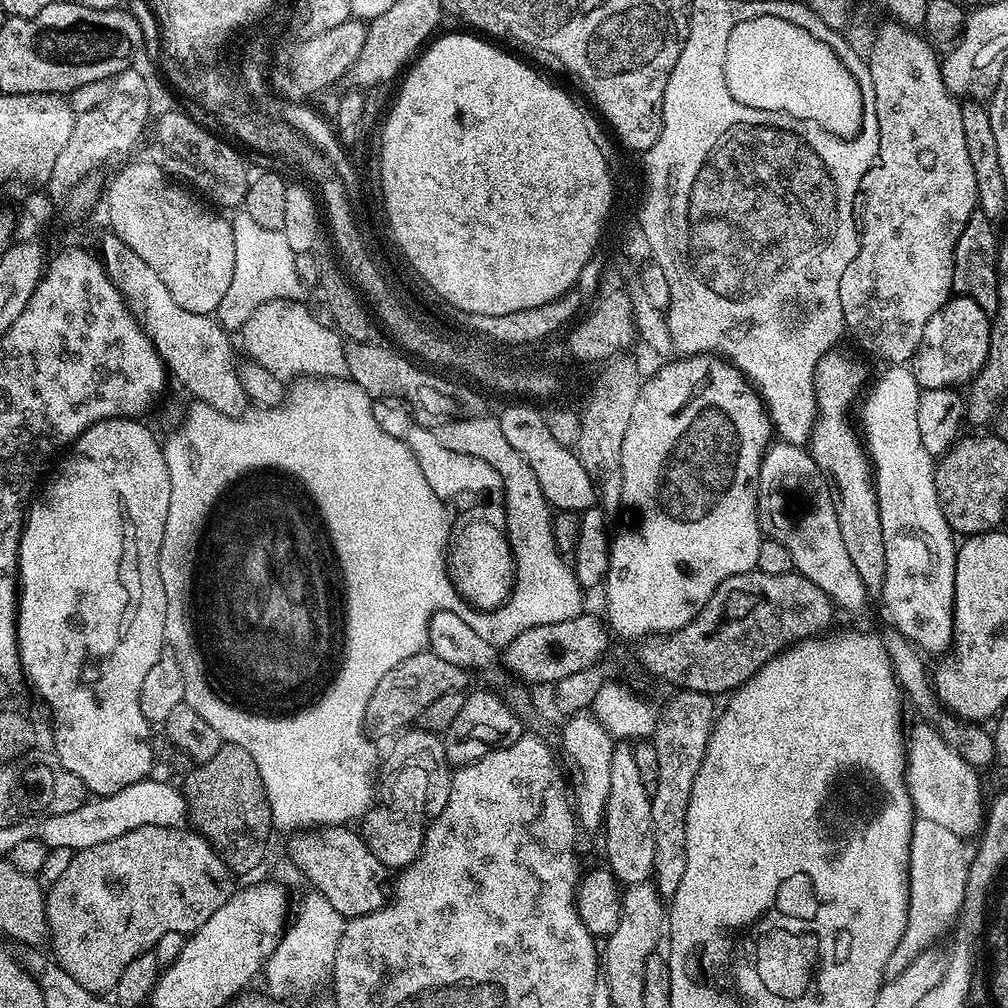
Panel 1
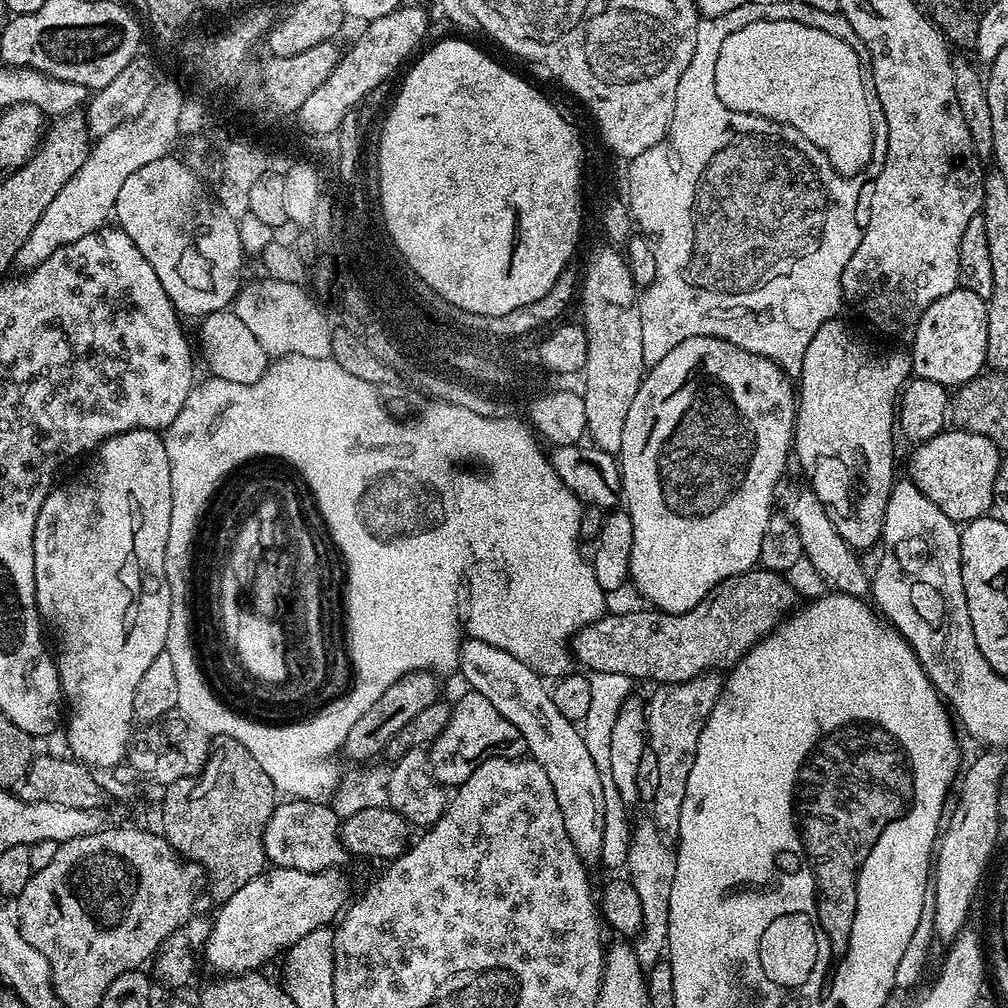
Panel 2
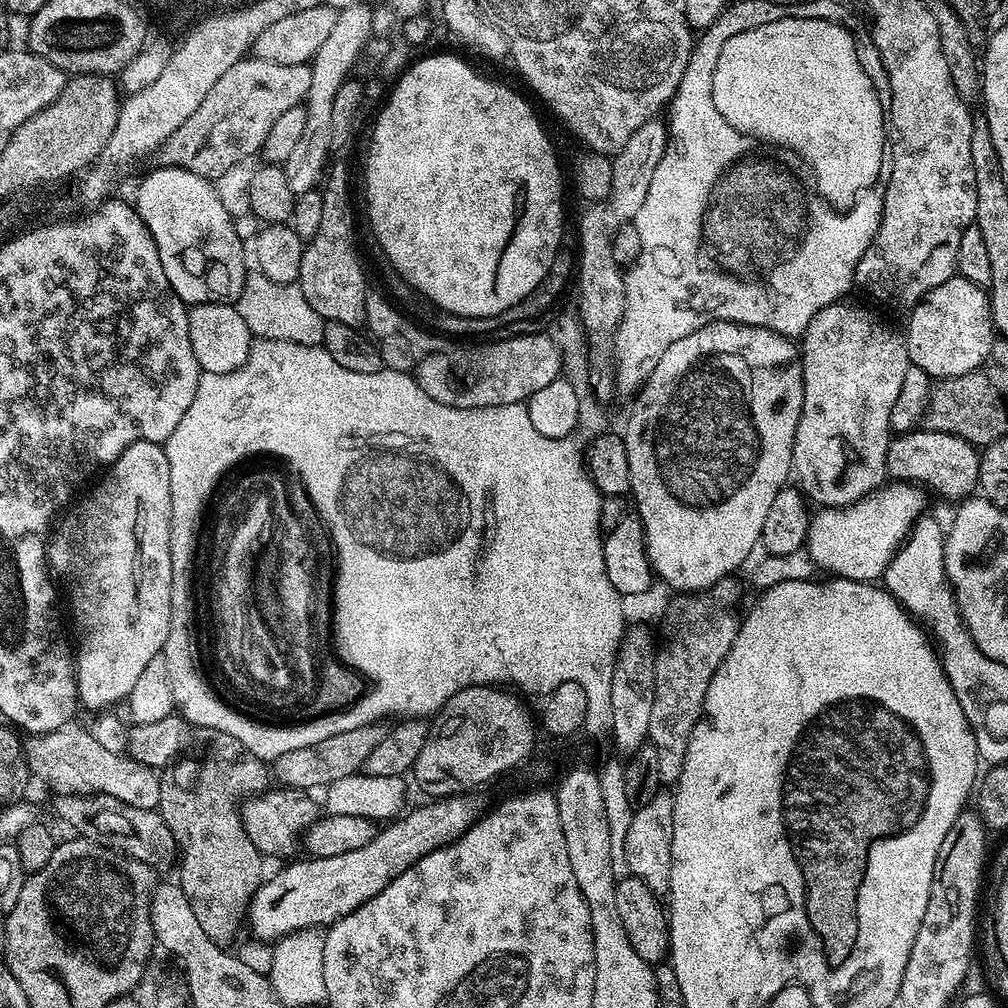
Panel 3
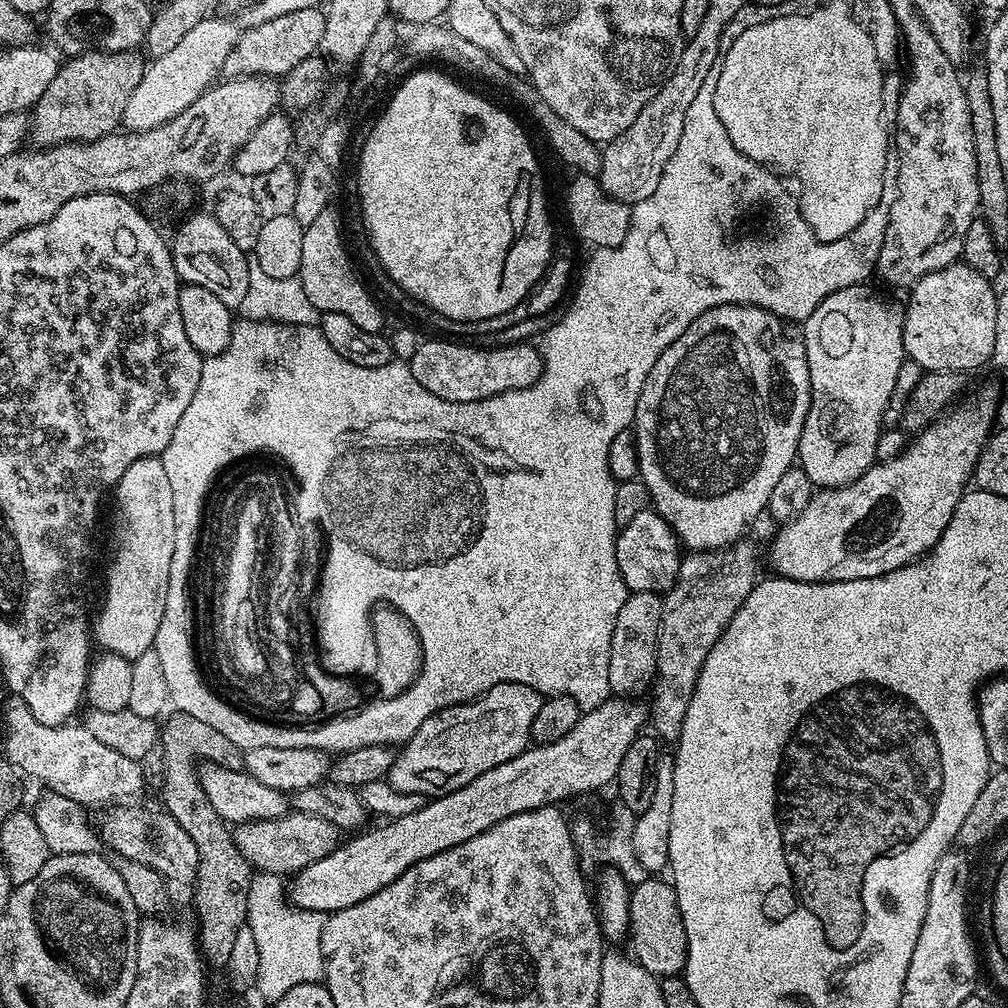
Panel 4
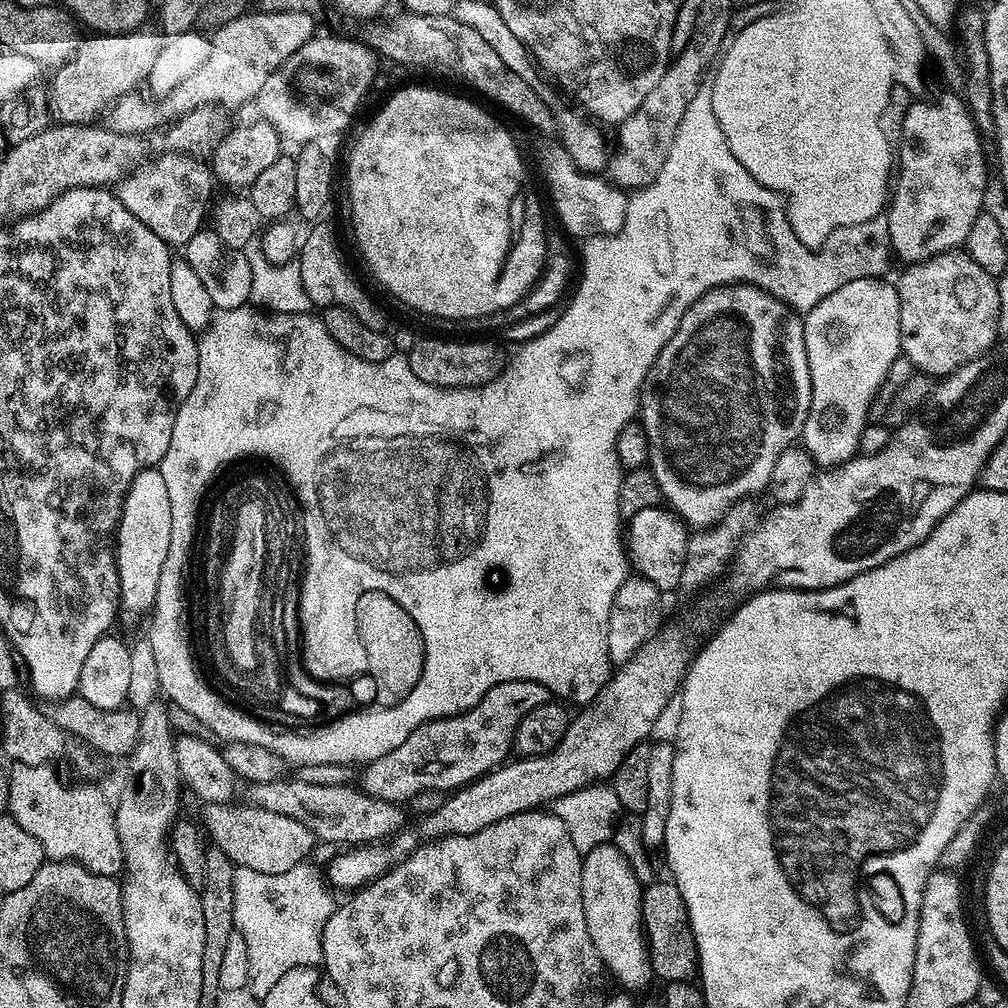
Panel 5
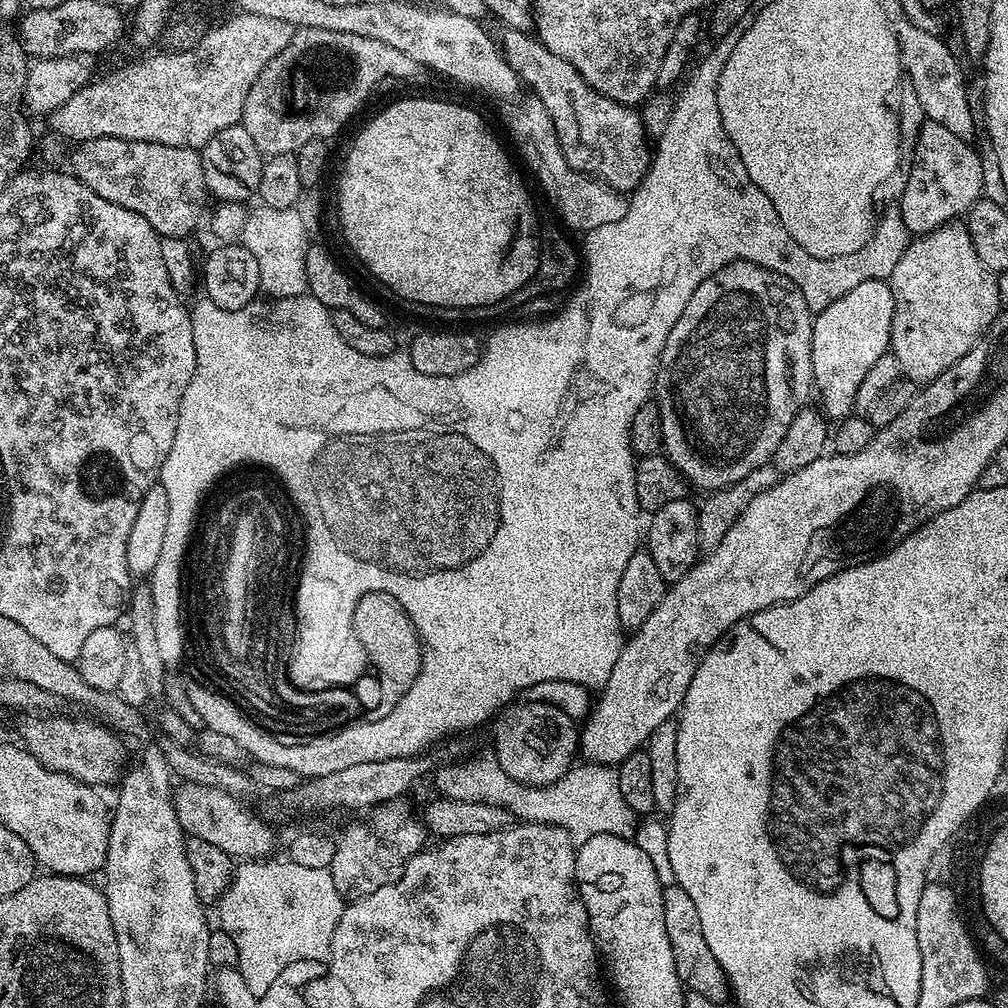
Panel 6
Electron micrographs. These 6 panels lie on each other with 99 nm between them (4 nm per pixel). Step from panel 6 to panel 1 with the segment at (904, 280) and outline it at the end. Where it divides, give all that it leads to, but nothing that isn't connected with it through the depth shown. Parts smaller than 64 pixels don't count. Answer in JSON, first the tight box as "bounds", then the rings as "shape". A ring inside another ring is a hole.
{"bounds":[910,295,992,388],"shape":[[[953,295],[926,322],[926,330],[922,330],[922,342],[918,342],[916,355],[910,361],[914,378],[925,388],[956,388],[960,384],[967,385],[980,372],[986,362],[986,354],[990,346],[992,322],[989,313],[965,296]]]}

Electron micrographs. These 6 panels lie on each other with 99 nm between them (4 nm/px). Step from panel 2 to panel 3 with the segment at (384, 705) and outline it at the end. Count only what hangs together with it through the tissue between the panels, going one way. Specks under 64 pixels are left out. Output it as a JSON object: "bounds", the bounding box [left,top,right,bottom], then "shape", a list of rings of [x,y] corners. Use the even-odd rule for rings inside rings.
{"bounds":[274,722,386,790],"shape":[[[377,722],[358,726],[355,730],[346,730],[343,734],[334,734],[334,738],[322,738],[314,746],[302,746],[302,750],[290,750],[274,762],[274,776],[285,788],[302,788],[305,790],[324,790],[328,785],[337,782],[338,778],[359,773],[364,767],[366,757],[382,742],[386,731],[383,723]]]}

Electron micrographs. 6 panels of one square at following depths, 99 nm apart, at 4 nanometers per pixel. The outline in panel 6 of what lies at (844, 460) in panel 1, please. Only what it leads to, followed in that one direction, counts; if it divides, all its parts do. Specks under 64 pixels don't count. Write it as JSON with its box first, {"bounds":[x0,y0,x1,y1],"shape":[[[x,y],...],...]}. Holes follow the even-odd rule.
{"bounds":[811,279,893,422],"shape":[[[870,279],[815,315],[811,338],[812,379],[818,396],[820,392],[819,407],[829,421],[839,422],[853,415],[854,398],[862,378],[891,347],[893,312],[891,285],[885,280]]]}

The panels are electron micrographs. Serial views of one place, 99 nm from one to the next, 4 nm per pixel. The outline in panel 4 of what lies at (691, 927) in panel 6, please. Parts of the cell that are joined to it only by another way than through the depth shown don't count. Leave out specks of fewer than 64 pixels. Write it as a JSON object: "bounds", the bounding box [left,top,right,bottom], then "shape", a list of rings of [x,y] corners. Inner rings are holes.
{"bounds":[628,878,688,976],"shape":[[[649,878],[631,889],[628,936],[632,940],[631,955],[651,976],[679,976],[688,957],[686,926],[678,906],[676,890],[664,878]]]}

